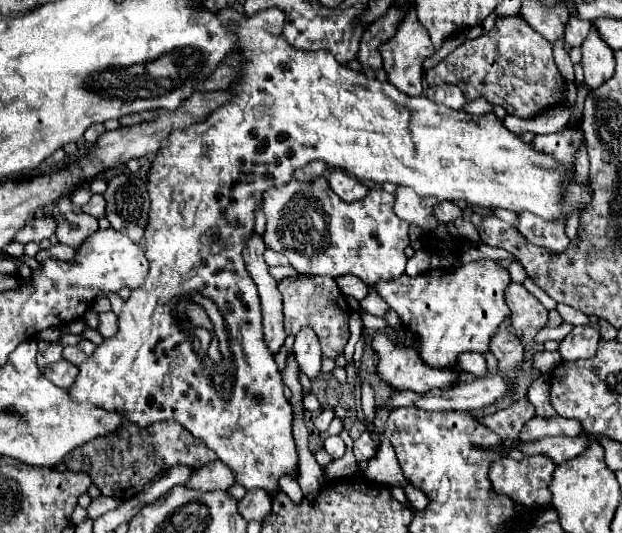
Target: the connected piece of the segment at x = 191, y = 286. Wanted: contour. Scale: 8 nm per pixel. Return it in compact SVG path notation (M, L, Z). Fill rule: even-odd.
M238 29L238 35L242 37L242 45L240 51L244 53L246 61L244 61L244 75L240 77L240 81L232 87L234 95L220 105L216 111L212 111L208 115L206 121L194 123L192 127L184 129L184 131L174 131L164 143L162 149L156 153L152 167L150 167L150 175L148 175L148 195L150 195L150 219L148 219L148 227L144 233L144 249L146 249L146 259L150 261L150 271L146 275L146 281L136 287L132 291L132 295L126 299L122 313L118 315L118 333L110 339L104 339L104 343L100 347L96 347L96 351L92 353L92 357L88 357L82 365L80 365L80 375L76 379L76 383L70 387L70 395L76 401L88 401L92 405L104 407L104 409L116 409L118 413L122 413L124 423L136 423L138 427L146 427L152 425L156 421L166 421L166 419L174 419L178 421L182 427L186 427L190 433L194 433L194 437L202 439L206 443L208 449L212 449L218 459L222 463L226 463L236 477L236 483L240 483L246 491L250 489L264 489L268 495L276 495L280 493L280 485L278 481L282 477L294 477L298 473L298 455L296 455L296 447L294 447L294 437L292 437L292 407L288 403L288 399L284 397L284 385L282 385L282 377L278 371L278 365L274 361L274 355L270 355L270 351L266 349L266 343L262 339L262 313L260 313L260 297L256 291L256 285L250 277L250 273L244 267L244 259L242 259L242 239L246 239L252 231L254 231L254 209L262 203L262 193L266 189L270 189L272 185L282 185L286 181L292 179L292 171L310 163L310 161L324 161L332 167L338 167L342 171L346 171L348 175L360 179L360 181L376 181L376 183L396 183L396 185L406 185L412 187L418 195L428 197L434 195L440 201L468 201L470 205L482 207L482 209L508 209L514 213L522 213L522 211L530 211L534 215L544 217L546 221L562 221L564 225L570 221L572 211L576 209L578 213L586 211L592 203L592 195L594 189L590 185L590 179L584 183L576 181L576 173L574 171L566 171L566 167L556 161L552 155L542 153L538 149L534 149L532 143L524 143L520 135L508 131L504 127L504 121L498 119L494 113L486 113L486 115L472 115L466 111L456 111L444 105L438 105L434 101L430 101L428 97L420 95L420 97L410 97L398 89L394 89L392 83L380 83L376 77L368 77L360 71L352 71L346 65L340 65L334 55L326 53L326 51L318 51L318 53L306 53L306 51L298 51L294 47L290 47L286 43L284 37L274 37L272 33L266 33L266 29ZM190 293L202 293L204 297L212 299L226 323L226 331L230 335L230 357L222 359L222 363L204 363L200 357L192 355L192 343L186 343L186 331L182 329L180 321L176 321L170 303L172 299L180 301L184 299L184 295Z

